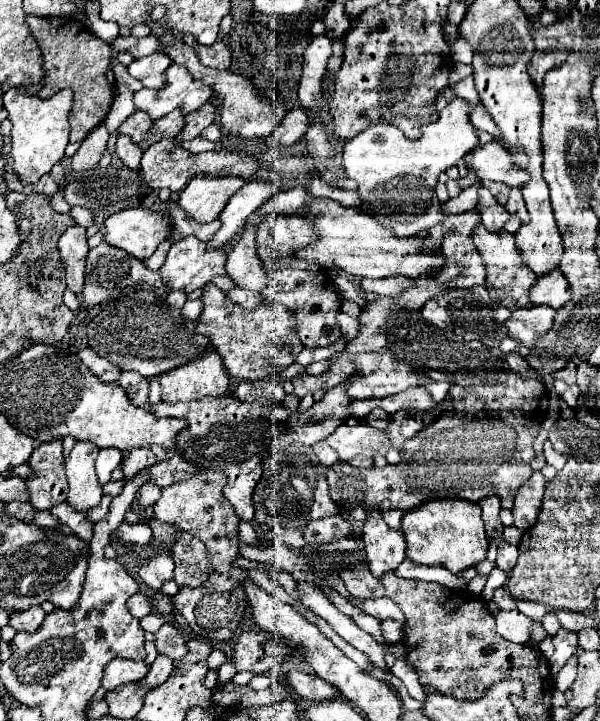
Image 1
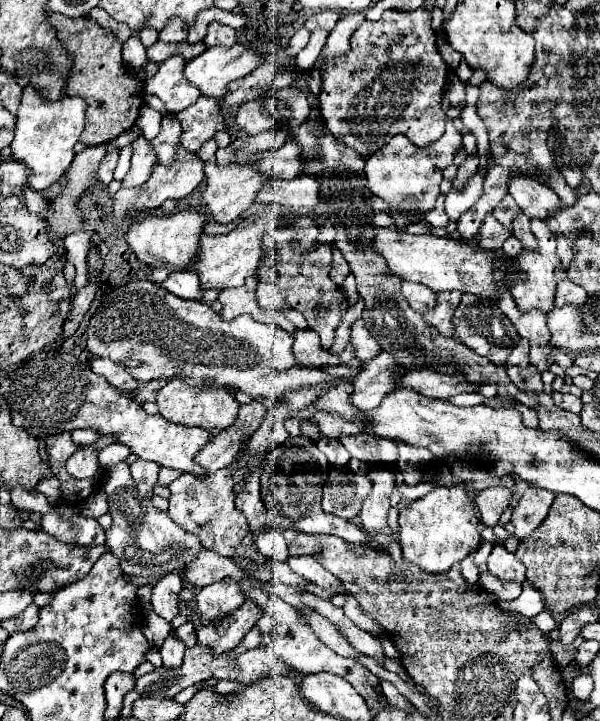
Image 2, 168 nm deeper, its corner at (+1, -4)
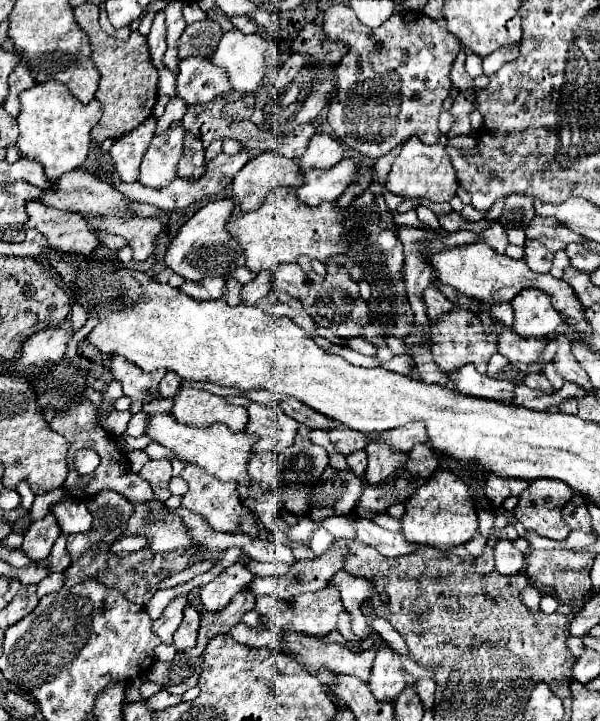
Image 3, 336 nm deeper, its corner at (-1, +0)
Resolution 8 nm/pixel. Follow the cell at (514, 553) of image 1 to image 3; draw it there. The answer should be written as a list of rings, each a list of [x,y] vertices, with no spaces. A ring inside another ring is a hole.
[[[497,540],[495,544],[495,570],[503,576],[515,576],[521,572],[525,558],[513,548],[509,540]]]

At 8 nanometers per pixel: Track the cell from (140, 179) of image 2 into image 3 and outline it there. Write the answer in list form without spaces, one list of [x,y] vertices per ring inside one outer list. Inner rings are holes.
[[[183,126],[169,128],[163,134],[155,136],[143,154],[139,166],[139,182],[157,188],[165,186],[177,176],[177,158],[181,156],[181,134],[185,134]]]

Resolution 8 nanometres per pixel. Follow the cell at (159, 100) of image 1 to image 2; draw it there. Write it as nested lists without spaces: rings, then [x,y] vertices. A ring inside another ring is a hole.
[[[233,44],[231,48],[211,46],[201,56],[187,62],[185,78],[197,86],[203,96],[223,98],[229,82],[247,76],[263,58],[263,54],[253,54],[243,44]]]

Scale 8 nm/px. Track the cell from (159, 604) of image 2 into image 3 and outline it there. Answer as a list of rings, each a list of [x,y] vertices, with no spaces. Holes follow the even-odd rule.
[[[181,594],[177,598],[173,598],[167,608],[163,610],[161,618],[153,622],[153,632],[161,638],[163,644],[171,644],[173,642],[173,632],[179,628],[181,618],[183,618],[183,610],[187,606],[187,594]]]

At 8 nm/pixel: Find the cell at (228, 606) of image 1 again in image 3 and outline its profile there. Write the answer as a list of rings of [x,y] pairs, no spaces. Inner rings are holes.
[[[233,564],[225,568],[215,580],[201,588],[201,602],[207,612],[223,610],[235,594],[249,586],[253,574],[243,564]]]

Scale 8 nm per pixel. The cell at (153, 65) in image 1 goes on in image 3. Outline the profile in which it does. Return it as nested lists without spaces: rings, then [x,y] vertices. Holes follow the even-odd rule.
[[[191,56],[191,58],[179,60],[179,72],[175,74],[175,92],[177,92],[177,98],[185,100],[187,104],[205,104],[213,100],[217,94],[229,92],[229,82],[225,82],[225,74],[221,74],[221,70],[211,66],[207,58]]]

